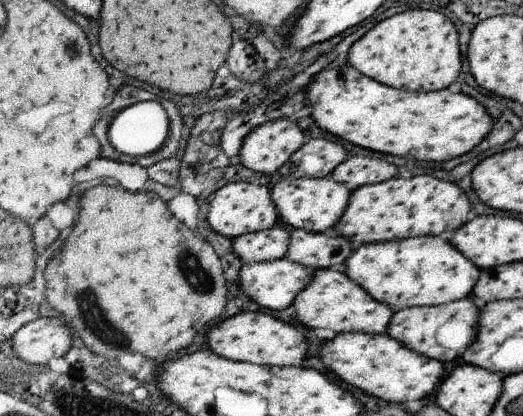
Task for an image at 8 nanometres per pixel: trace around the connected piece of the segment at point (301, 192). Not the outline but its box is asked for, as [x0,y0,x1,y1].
[271,177,353,233]

